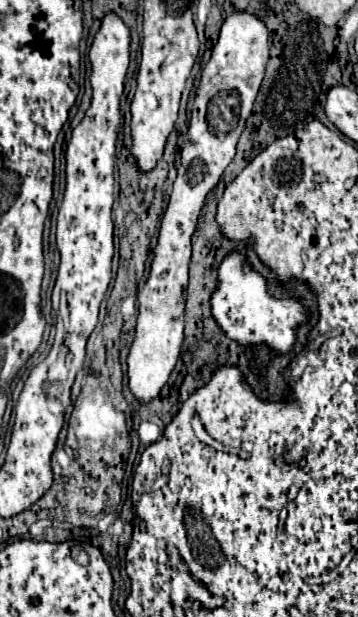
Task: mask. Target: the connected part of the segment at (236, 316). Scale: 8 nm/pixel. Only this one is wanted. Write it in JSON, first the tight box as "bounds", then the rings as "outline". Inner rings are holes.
{"bounds":[210,252,308,354],"outline":[[[238,252],[228,254],[222,260],[218,270],[220,284],[210,300],[212,316],[226,332],[226,336],[236,340],[238,344],[254,346],[266,342],[278,354],[288,352],[296,340],[296,326],[308,318],[308,312],[298,300],[272,298],[266,290],[266,280],[256,272],[242,272],[242,268],[244,268],[244,256]]]}

